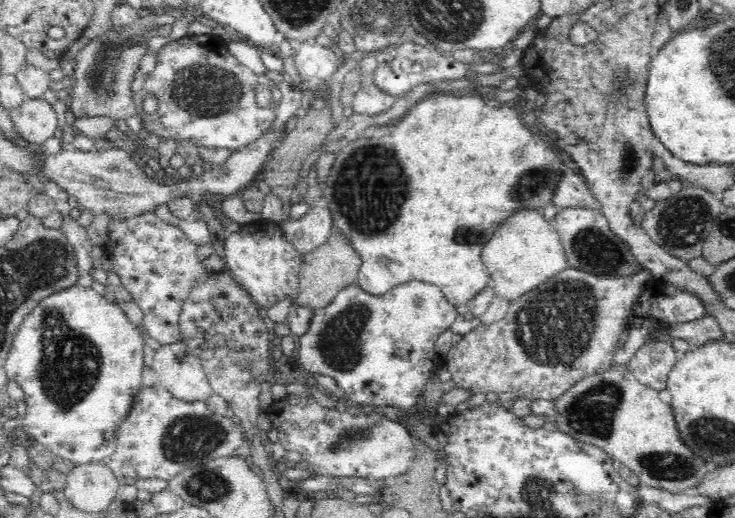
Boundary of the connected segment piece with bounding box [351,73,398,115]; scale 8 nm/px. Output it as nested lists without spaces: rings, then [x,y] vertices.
[[[370,73],[361,83],[351,106],[354,113],[375,115],[391,108],[397,99],[380,88]]]

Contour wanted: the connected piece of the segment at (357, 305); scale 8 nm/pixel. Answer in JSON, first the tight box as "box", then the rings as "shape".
{"box":[299,280,457,415],"shape":[[[412,280],[411,282],[400,284],[396,286],[392,291],[386,292],[386,294],[374,295],[366,292],[357,284],[346,286],[340,290],[334,300],[330,304],[327,304],[324,308],[317,308],[312,310],[310,330],[300,336],[299,342],[299,360],[305,373],[320,373],[330,378],[334,378],[334,382],[338,385],[339,390],[344,394],[344,400],[349,404],[356,404],[369,408],[371,406],[392,406],[397,409],[402,409],[408,414],[418,415],[418,402],[420,396],[422,396],[422,390],[428,382],[428,378],[434,374],[434,368],[436,368],[436,339],[445,330],[450,328],[452,322],[457,318],[456,306],[450,304],[450,301],[444,296],[442,290],[428,282],[422,282],[420,280]]]}

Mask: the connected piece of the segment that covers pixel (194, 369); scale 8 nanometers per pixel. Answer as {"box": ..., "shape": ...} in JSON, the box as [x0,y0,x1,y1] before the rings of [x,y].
{"box":[152,340,213,401],"shape":[[[181,340],[158,348],[153,358],[152,368],[158,377],[158,384],[167,388],[178,400],[206,401],[213,393],[202,360],[192,354]]]}

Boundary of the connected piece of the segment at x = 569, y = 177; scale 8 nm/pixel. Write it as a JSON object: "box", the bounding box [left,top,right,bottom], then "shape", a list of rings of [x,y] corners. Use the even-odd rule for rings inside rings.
{"box":[553,168,602,212],"shape":[[[566,168],[562,182],[558,184],[558,190],[554,194],[553,204],[560,209],[565,208],[589,208],[602,212],[602,203],[594,197],[594,193],[586,184],[581,174],[576,174],[570,168]]]}

